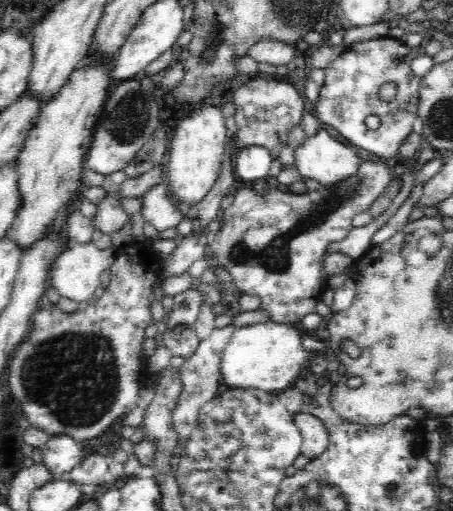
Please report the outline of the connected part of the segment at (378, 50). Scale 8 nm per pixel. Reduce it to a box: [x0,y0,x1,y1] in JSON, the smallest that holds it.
[310,37,420,163]

